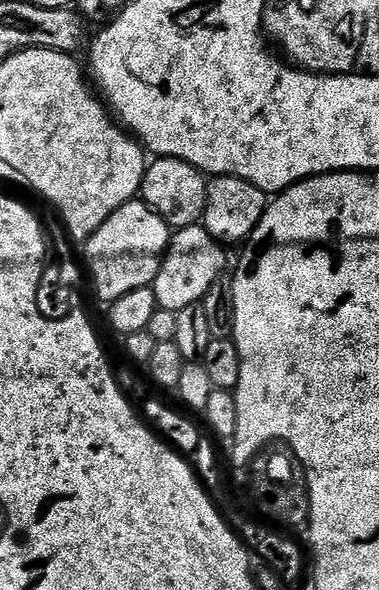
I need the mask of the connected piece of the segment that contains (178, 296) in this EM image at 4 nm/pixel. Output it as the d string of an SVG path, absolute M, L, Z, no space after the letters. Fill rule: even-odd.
M202 224L174 230L167 244L167 252L159 262L159 274L155 276L153 286L160 309L179 313L185 307L200 304L209 287L224 276L227 257L223 253L226 253L224 246L215 241Z

